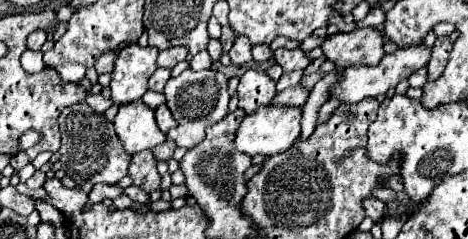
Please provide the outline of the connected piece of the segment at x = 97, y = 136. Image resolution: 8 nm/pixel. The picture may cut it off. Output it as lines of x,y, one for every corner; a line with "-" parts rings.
76,103
60,113
58,125
62,133
62,145
60,145
62,171
66,171
66,175
74,179
78,185
86,181
114,185
126,175
130,155
122,149
122,143
114,133
114,125
104,117
104,113
96,113
86,103

